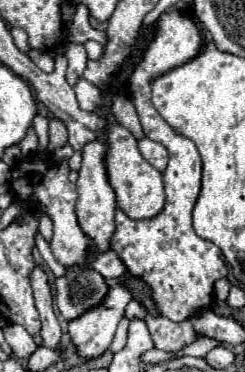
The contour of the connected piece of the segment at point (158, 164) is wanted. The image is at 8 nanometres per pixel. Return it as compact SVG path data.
M143 138L143 140L139 140L139 150L141 150L143 158L145 158L149 164L153 164L159 172L165 170L167 160L169 160L169 152L167 152L167 148L165 148L163 144L153 142L153 140L149 140L149 138Z

